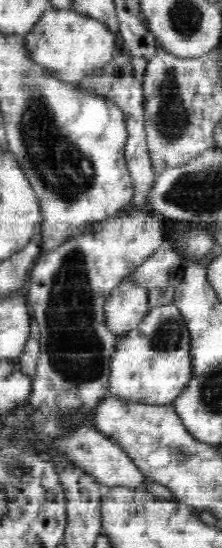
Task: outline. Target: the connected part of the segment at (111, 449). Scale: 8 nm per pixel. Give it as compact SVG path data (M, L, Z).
M92 425L83 426L80 429L75 429L75 433L69 433L67 437L58 442L58 450L62 451L62 454L67 455L70 462L74 463L80 470L95 475L102 486L127 486L133 489L140 489L146 486L146 484L153 483L150 477L146 477L134 465L132 459L126 455L126 451L118 443L102 435Z

